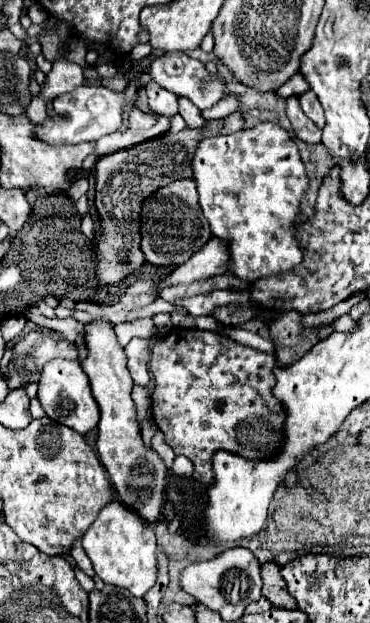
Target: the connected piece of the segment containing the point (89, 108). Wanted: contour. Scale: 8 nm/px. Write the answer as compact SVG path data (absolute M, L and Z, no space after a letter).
M135 76L135 80L129 84L129 88L125 88L119 94L115 94L113 90L109 90L105 86L79 86L73 92L57 96L53 100L55 116L48 117L38 126L35 138L43 140L47 144L59 146L59 144L79 144L85 140L97 142L101 136L119 130L123 124L123 118L121 118L123 106L133 100L137 80L139 80L139 76Z

